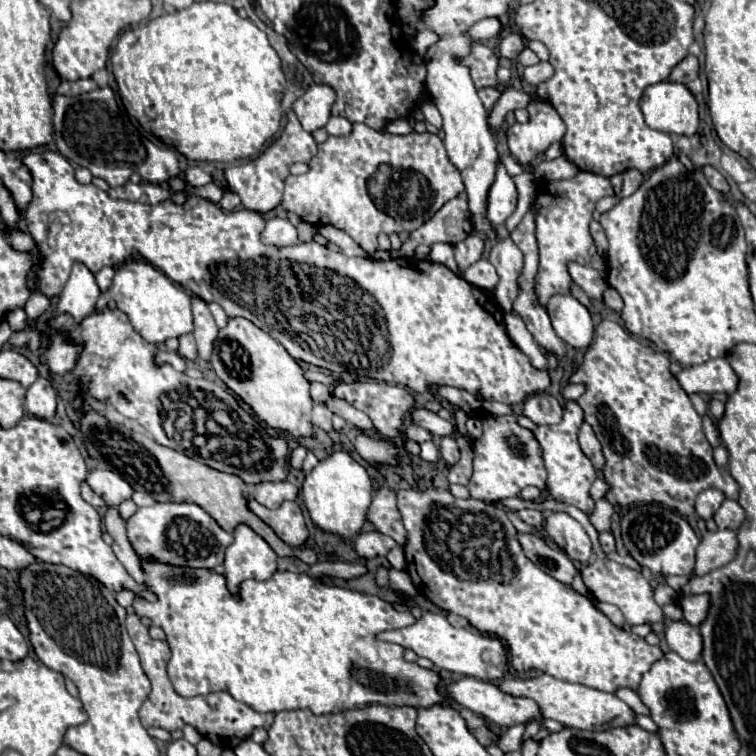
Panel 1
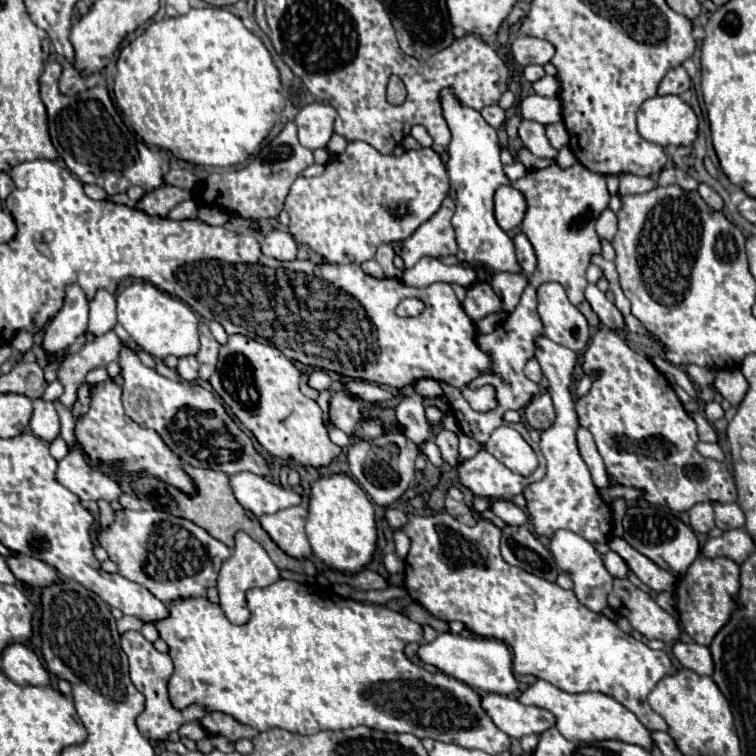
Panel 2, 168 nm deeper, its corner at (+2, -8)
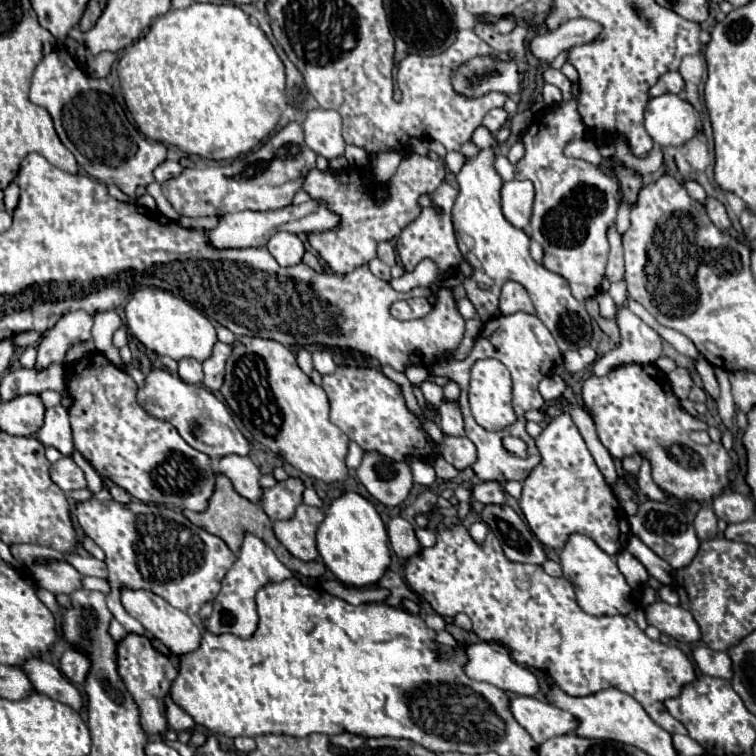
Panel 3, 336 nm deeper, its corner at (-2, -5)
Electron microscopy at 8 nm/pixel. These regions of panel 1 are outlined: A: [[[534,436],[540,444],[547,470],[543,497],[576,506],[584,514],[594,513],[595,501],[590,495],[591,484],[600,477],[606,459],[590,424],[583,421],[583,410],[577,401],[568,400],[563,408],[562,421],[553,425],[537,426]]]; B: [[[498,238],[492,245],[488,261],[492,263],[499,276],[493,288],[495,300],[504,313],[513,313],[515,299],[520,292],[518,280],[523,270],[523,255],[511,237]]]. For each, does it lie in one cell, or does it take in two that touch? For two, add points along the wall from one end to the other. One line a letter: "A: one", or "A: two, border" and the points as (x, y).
A: two, border (583, 421), (578, 428), (578, 442), (581, 451), (599, 474)
B: one

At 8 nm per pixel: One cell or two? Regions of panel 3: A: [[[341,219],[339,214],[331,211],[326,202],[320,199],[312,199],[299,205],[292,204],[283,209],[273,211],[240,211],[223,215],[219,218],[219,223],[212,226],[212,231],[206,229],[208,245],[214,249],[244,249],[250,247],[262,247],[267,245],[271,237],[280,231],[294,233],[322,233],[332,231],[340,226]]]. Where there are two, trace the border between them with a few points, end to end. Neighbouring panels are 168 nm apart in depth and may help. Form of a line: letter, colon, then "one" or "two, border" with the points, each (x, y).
A: one

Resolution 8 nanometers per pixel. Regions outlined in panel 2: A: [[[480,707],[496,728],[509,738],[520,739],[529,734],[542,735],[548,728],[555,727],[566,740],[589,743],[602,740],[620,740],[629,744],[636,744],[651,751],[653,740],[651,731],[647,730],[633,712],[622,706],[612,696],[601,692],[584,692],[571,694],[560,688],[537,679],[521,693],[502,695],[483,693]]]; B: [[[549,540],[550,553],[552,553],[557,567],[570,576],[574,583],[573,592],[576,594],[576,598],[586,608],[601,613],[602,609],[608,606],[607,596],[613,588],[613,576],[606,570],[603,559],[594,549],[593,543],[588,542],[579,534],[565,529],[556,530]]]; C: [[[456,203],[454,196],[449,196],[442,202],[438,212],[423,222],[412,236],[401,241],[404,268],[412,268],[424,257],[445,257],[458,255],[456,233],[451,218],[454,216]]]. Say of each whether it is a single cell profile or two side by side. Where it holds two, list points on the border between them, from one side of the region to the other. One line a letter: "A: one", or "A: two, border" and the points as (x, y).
A: two, border (516, 694), (516, 698), (521, 703), (537, 705), (546, 709), (553, 716), (555, 726)
B: one
C: one

